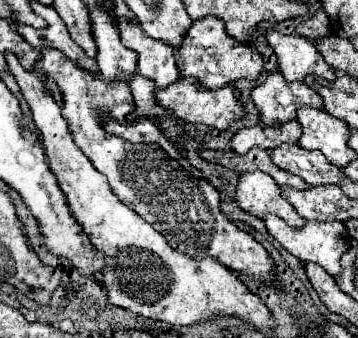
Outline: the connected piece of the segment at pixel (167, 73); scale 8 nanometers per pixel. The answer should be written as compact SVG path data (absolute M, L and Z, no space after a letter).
M118 18L118 30L122 44L138 54L138 74L154 80L158 90L180 80L180 72L174 62L174 50L168 44L148 38L140 24L130 24L124 18Z

